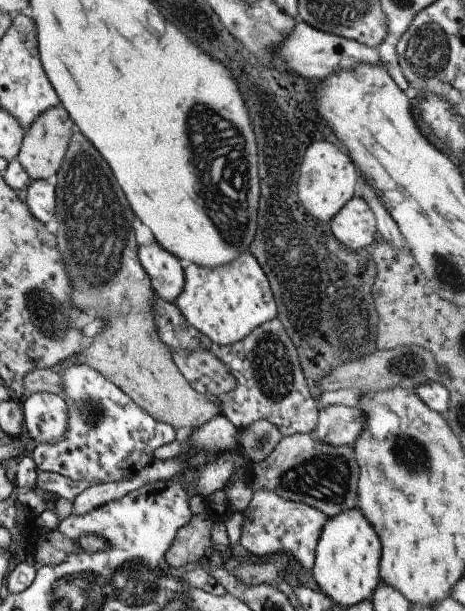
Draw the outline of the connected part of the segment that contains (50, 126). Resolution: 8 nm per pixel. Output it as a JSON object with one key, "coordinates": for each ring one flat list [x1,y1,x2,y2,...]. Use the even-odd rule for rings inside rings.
{"coordinates":[[60,103,48,110,44,110,27,127,23,133,16,157,31,181,53,180,62,163,62,158,67,150,67,145,70,143,72,134,72,121,70,121,67,111]]}

